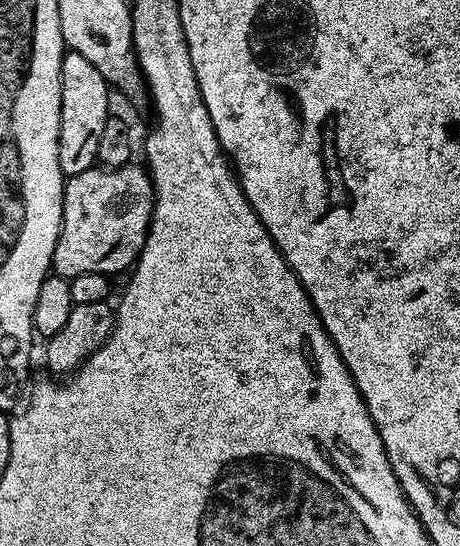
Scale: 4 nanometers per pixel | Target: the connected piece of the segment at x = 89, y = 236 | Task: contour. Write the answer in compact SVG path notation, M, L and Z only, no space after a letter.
M76 177L66 178L63 187L63 225L59 229L59 238L55 244L53 269L60 277L73 278L86 273L105 273L116 275L123 268L130 266L139 256L140 249L127 249L123 245L123 229L115 225L119 221L119 189L127 189L127 181L111 181L111 177Z

